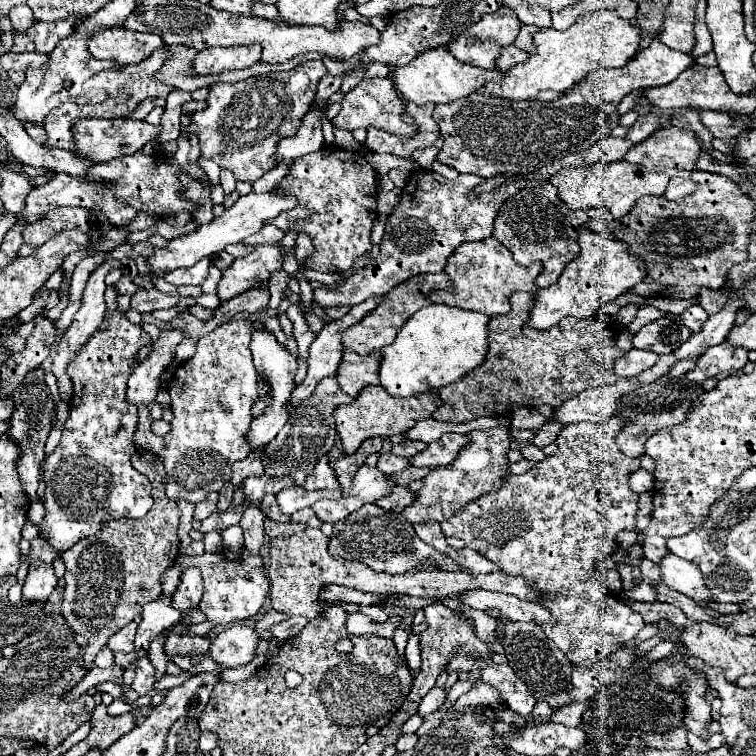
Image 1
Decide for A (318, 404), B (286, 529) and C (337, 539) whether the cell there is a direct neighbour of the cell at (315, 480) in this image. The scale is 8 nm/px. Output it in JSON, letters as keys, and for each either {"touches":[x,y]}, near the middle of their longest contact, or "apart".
{"A":{"touches":[313,468]},"B":"apart","C":"apart"}

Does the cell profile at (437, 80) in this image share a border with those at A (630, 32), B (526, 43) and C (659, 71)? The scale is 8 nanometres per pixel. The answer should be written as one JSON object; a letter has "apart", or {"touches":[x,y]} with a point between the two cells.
{"A":{"touches":[493,81]},"B":"apart","C":{"touches":[460,97]}}

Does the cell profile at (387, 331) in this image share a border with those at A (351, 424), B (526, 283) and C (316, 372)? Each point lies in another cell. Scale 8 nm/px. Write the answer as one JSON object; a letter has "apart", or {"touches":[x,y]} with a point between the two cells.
{"A":"apart","B":{"touches":[443,288]},"C":{"touches":[356,322]}}

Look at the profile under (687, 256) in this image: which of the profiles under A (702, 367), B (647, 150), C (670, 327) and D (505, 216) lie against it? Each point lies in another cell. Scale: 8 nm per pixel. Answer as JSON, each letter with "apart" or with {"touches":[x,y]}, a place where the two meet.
{"A":"apart","B":{"touches":[687,194]},"C":"apart","D":{"touches":[597,220]}}

